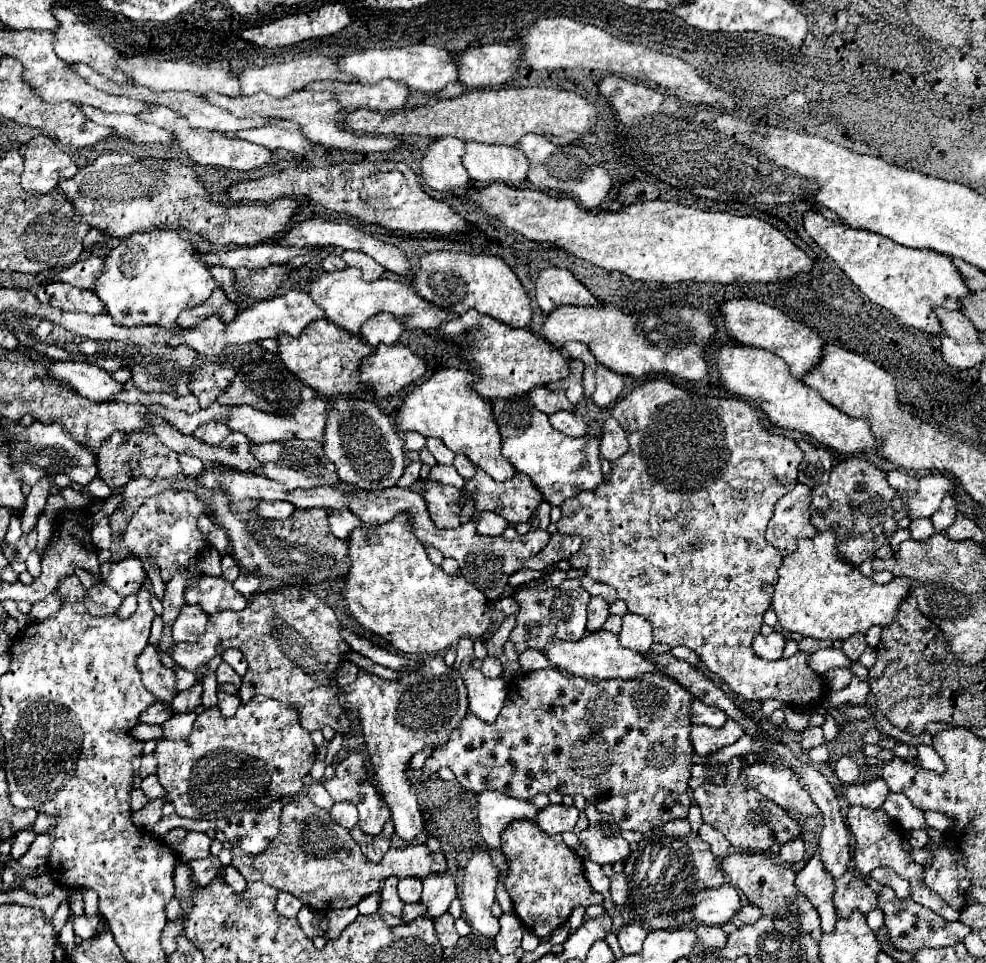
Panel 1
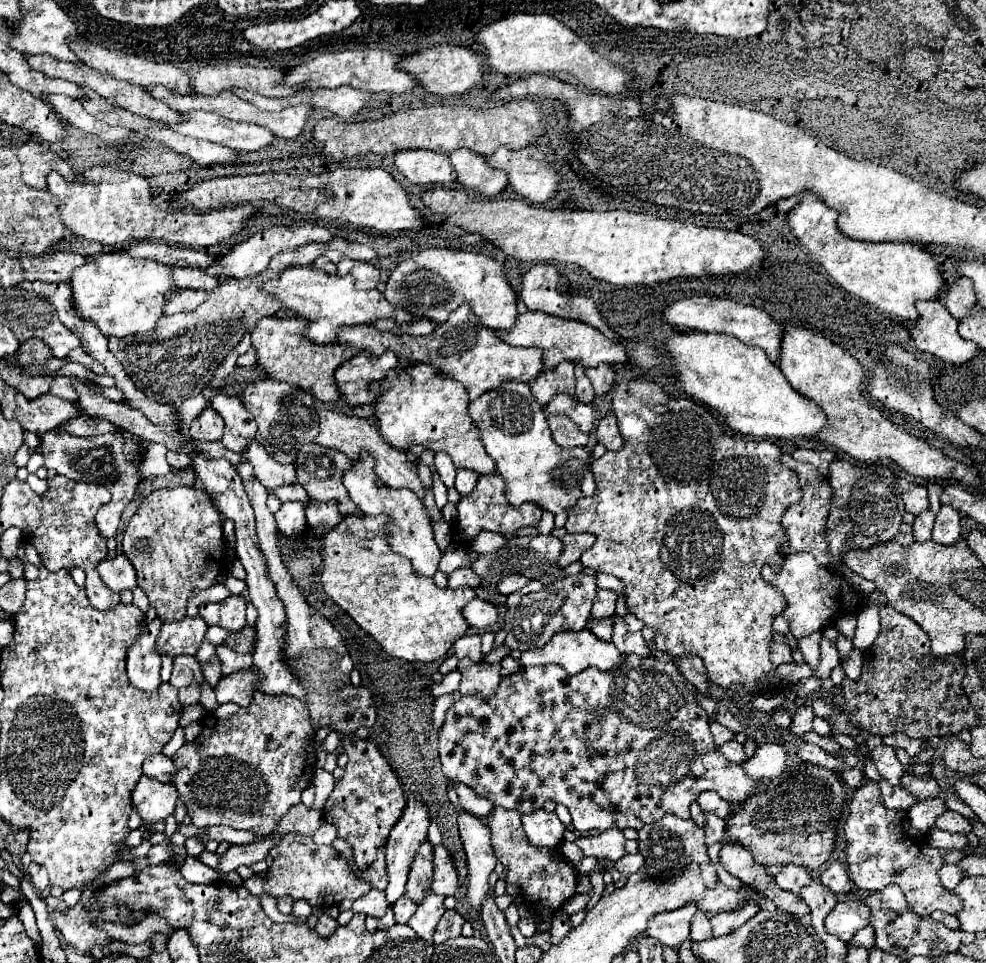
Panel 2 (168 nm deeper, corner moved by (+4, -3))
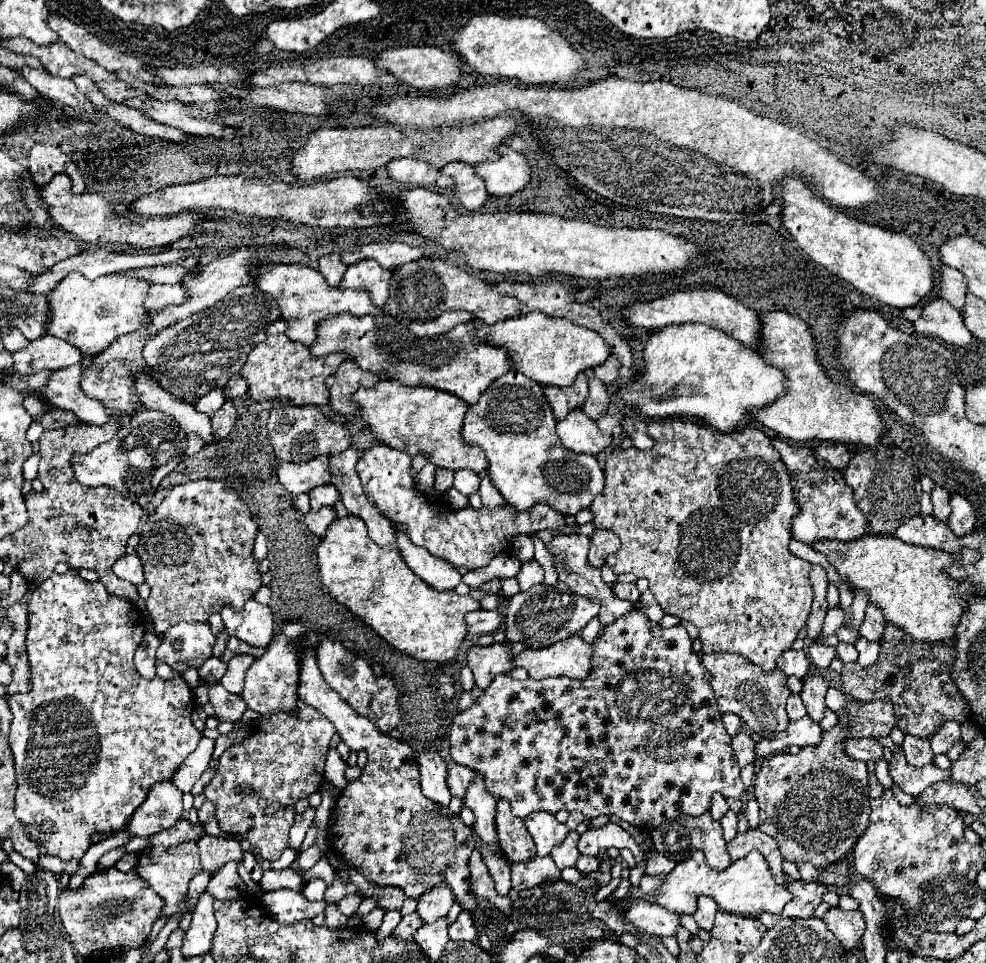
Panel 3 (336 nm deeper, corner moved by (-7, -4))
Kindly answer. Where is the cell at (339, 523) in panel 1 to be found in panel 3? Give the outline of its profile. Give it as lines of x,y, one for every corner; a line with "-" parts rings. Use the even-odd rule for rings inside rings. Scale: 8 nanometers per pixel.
333,484
315,486
309,492
309,498
311,498
311,510
319,510
321,506
333,506
337,502
337,488

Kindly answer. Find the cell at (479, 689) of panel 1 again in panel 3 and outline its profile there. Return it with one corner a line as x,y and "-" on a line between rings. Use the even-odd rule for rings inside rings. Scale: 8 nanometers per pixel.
507,640
503,644
495,642
491,646
471,646
467,662
475,674
475,684
479,688
487,688
497,674
505,674
515,668
511,656
511,642

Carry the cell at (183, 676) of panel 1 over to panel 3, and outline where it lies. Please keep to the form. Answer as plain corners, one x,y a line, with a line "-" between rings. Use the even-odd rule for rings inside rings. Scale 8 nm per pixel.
69,570
65,574
51,574
33,592
33,596
29,600
29,612
31,614
29,614
29,630
27,630
27,654
29,654
29,664
31,664
33,690
29,694
15,694
7,700
9,708
13,712
9,744
13,750
17,784
19,784
17,796
15,796
15,814
19,820
23,820
27,824
27,834
47,846
47,854
58,856
66,862
73,859
81,860
83,854
87,852
87,848
91,846
91,834
95,834
95,832
107,834
107,832
123,830
125,824
129,822
131,814
135,812
135,808
147,798
151,784
157,784
159,780
171,780
175,770
183,764
183,760
197,748
197,744
201,740
201,732
191,722
191,712
195,708
195,702
193,702
193,694
183,678
175,676
171,680
161,680
155,676
153,680
147,680
147,678
139,676
139,672
135,672
133,654
145,632
143,616
129,600
111,596
101,582
93,582
93,584
85,582
77,574
77,570
-
45,820
55,822
55,832
51,832
51,834
39,832
39,824
43,824

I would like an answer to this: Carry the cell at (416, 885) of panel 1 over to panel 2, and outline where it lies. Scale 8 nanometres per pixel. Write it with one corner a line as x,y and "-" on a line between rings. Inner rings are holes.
402,895
396,903
394,903
394,915
396,915
396,923
408,923
408,919
414,915
416,911
416,903
412,899
408,899
406,895

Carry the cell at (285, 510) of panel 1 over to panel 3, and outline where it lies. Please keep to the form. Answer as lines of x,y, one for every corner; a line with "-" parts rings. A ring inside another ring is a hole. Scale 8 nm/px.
321,508
317,512
309,512
305,516
305,524
313,534
317,534
321,538
321,536
325,536
325,532
327,532
329,524
335,520
335,516
337,516
335,508

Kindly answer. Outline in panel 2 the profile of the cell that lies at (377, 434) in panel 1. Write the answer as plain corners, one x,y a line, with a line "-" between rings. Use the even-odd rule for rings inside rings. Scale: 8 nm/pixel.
364,455
364,459
358,459
352,463
350,471
346,471
342,475
342,483
348,489
352,501
362,509
364,515
388,515
392,517
392,527
390,527
390,547
398,553
404,555
412,561
414,569
420,575
428,575
432,577
434,571
438,569
438,561
442,557
436,541
434,541
434,531
432,531
432,523
430,523
430,515
428,511
422,507
420,499
408,491
408,489
392,489
388,485
378,485
376,479
376,471
374,471
374,463
372,463
372,455

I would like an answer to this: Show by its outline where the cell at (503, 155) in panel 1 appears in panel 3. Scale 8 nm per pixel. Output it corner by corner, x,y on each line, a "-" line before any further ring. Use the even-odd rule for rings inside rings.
451,162
441,172
455,180
453,194
455,194
455,200
461,208
477,210
489,198
489,194
485,190
485,184
483,184
481,178
475,176
473,166
463,164
463,162

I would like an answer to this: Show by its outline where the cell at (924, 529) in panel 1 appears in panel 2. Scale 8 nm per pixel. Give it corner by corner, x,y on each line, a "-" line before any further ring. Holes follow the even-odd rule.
932,511
920,513
920,515
914,519
914,523
912,523
912,527
914,527
914,539
916,539
916,541
928,541
928,539
930,539
930,533
932,533
932,525
934,525
934,515
932,515

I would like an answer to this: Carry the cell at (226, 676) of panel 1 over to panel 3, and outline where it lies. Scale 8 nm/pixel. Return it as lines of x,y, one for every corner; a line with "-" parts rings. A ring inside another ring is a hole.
209,658
201,668
199,668
199,680
221,680
223,672
227,670
227,664
221,662
221,658

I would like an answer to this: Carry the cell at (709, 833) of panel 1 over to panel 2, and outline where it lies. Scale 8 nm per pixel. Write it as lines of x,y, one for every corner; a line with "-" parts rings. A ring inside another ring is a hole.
704,813
706,815
706,827
704,827
704,833
706,833
706,845
712,847
716,843
720,843
724,839
724,819
716,817
714,813

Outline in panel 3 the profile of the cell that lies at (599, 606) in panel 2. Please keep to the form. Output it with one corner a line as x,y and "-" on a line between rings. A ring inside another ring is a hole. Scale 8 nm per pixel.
615,584
613,586
613,592
615,592
615,596
619,596
621,600
629,600
629,602
637,602
639,600
639,590
637,590
637,586
635,584

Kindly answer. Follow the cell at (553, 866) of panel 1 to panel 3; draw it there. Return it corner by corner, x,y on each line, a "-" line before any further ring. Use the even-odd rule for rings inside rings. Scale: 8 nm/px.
497,800
495,826
499,832
499,844
509,862
527,862
535,858
535,844
519,816
511,814
507,800

